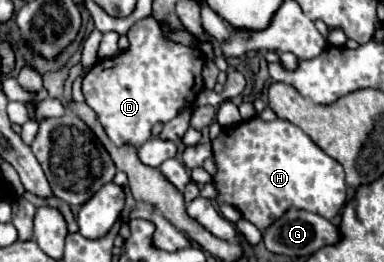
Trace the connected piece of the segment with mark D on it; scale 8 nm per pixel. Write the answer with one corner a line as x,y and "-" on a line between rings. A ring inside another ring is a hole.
154,16
138,20
132,26
132,30
128,32
128,40
130,40
130,48
126,52
120,52
116,58
98,60
92,66
92,70
88,72
88,76
82,82
82,92
84,92
86,104
96,112
108,138
116,146
130,144
130,146
138,148
150,140
150,130
154,124
168,122
182,108
194,104
196,96
204,88
204,80
202,80
204,56
194,46
184,46
178,42
172,42
164,32
164,24
158,22

